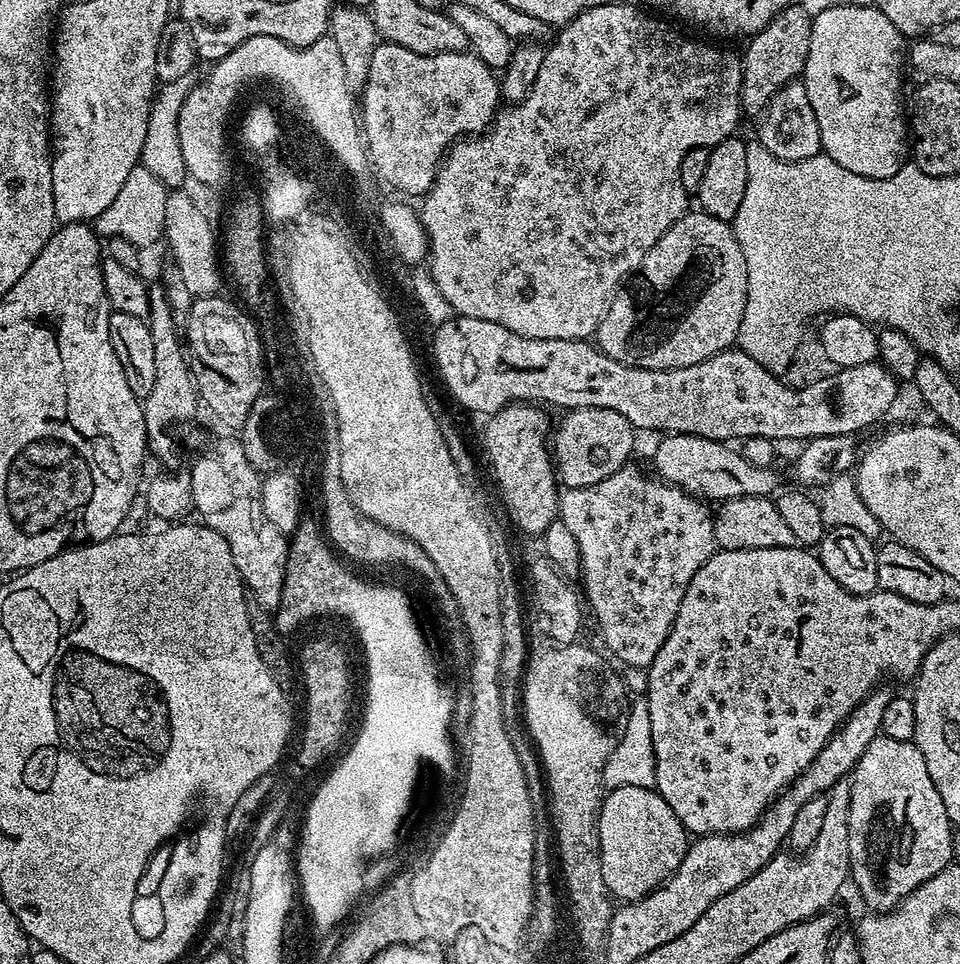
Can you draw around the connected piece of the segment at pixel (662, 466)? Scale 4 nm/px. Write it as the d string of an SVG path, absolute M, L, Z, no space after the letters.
M668 434L663 438L665 440L652 456L655 475L669 484L678 485L691 496L699 496L708 502L723 502L739 496L771 497L777 491L775 467L763 468L754 466L754 462L746 462L743 451L736 449L735 452L732 449L735 447L723 440L691 434Z

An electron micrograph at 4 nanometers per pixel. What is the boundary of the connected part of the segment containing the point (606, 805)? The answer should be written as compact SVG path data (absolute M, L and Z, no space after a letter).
M655 788L611 789L600 806L602 878L617 901L641 900L673 876L690 843L690 833Z

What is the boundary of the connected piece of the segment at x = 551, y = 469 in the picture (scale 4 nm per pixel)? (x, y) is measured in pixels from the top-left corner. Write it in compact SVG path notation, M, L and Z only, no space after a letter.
M513 402L507 404L504 408L499 408L496 412L491 413L487 417L488 425L484 428L484 452L488 455L488 464L492 467L492 476L496 479L496 484L500 487L500 496L504 499L504 508L508 511L508 516L521 528L524 532L529 532L530 535L536 536L536 538L543 537L544 531L554 523L558 518L560 510L560 494L561 489L558 487L558 477L556 474L556 466L552 458L550 451L550 424L548 428L548 416L544 412L543 407L537 406L532 402Z

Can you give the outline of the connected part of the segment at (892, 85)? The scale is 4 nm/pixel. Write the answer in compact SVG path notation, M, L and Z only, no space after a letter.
M846 2L842 6L834 6L830 10L822 10L812 18L812 29L810 30L810 54L806 54L806 66L802 73L802 83L806 90L806 98L810 98L810 106L814 106L814 118L818 122L820 131L820 146L823 155L834 158L838 166L846 166L850 174L862 174L866 178L890 178L898 174L910 156L910 128L906 123L906 104L900 101L900 79L906 76L906 37L897 30L893 22L886 18L882 10L871 3L852 4Z

